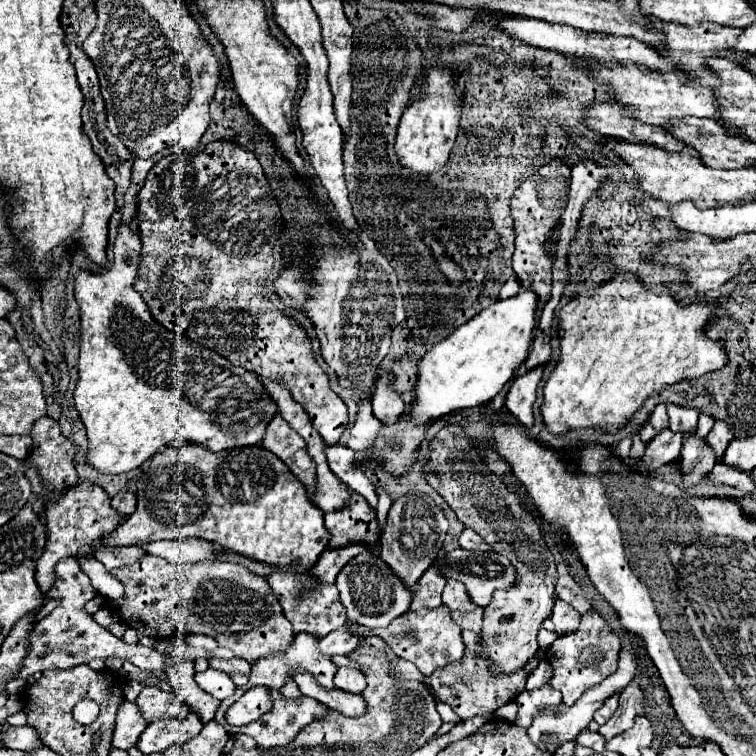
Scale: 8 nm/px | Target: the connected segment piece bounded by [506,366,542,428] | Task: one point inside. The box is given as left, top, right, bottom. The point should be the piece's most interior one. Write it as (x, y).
(519, 401)

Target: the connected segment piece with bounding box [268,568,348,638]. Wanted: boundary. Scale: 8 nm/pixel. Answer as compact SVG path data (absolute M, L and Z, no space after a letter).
M274 568L274 574L268 576L268 584L274 590L284 616L290 620L296 632L310 632L316 634L318 638L324 638L324 634L332 632L336 626L342 626L346 618L346 608L340 604L340 594L336 586L326 586L320 584L316 578L310 574L302 574L300 578L292 578L290 574L280 574Z

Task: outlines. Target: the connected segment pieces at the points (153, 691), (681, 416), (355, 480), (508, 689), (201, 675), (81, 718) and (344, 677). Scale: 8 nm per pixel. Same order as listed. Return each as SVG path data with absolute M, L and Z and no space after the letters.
M142 688L138 696L138 708L146 716L148 724L160 718L176 718L182 722L190 714L190 708L176 694L162 692L160 688Z
M668 406L668 416L670 416L670 430L672 432L694 434L698 428L698 414L692 408Z
M326 446L326 460L330 470L352 490L356 490L358 494L362 494L370 506L376 506L378 498L376 498L376 490L372 486L372 482L366 478L366 474L356 466L354 462L354 452L348 450L346 446Z
M464 654L464 658L460 658L454 664L448 664L440 670L436 670L436 674L430 676L430 684L434 690L434 696L448 704L462 720L466 718L474 718L474 716L492 716L500 706L514 702L514 698L526 690L526 668L520 668L512 674L506 672L492 672L494 666L490 666L488 660L484 658L472 658L472 654Z
M208 668L206 672L198 672L196 682L204 692L208 692L210 696L214 696L218 700L232 696L236 690L236 684L232 682L232 678L228 678L228 674L220 672L220 670L212 670L212 668Z
M84 699L74 706L72 716L80 724L92 724L98 718L98 712L100 712L100 708L96 702L90 699Z
M338 668L336 676L334 676L334 686L340 690L348 690L354 694L360 694L364 690L366 678L362 672L354 670L354 668Z

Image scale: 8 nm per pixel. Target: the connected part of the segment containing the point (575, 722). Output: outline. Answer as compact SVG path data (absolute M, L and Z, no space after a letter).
M620 650L620 654L618 654L618 670L616 670L614 674L610 674L608 678L604 678L600 684L588 688L588 690L578 698L578 702L576 702L578 710L572 710L572 708L568 708L568 706L562 704L562 706L558 706L556 712L554 712L554 708L544 708L544 710L540 710L540 712L534 716L532 726L528 728L528 736L532 738L532 742L536 742L536 746L540 746L542 750L554 752L554 750L560 748L564 742L576 740L576 736L578 736L582 730L588 728L588 724L590 724L592 718L594 718L594 712L604 704L604 700L610 698L610 696L614 696L614 694L618 694L618 692L622 692L622 690L628 686L628 682L630 682L630 680L634 678L634 674L636 674L636 666L638 666L638 664L636 664L636 652L634 652L634 650Z

